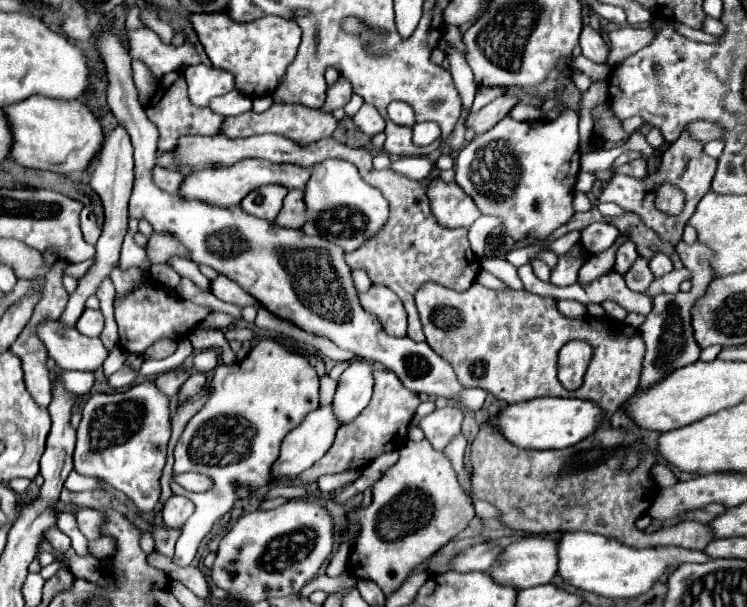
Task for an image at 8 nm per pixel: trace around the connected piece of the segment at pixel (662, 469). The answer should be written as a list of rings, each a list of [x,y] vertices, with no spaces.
[[[663,463],[656,464],[650,471],[650,475],[661,488],[673,486],[678,482],[670,467]]]

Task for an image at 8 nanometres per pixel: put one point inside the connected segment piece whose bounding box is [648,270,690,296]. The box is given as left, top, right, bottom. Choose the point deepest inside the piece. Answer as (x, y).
(670, 283)

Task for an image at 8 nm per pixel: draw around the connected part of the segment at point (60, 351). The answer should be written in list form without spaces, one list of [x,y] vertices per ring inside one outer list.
[[[42,322],[38,336],[46,344],[50,358],[66,370],[98,370],[108,358],[108,350],[100,338],[82,336],[76,328],[66,328],[60,322]]]

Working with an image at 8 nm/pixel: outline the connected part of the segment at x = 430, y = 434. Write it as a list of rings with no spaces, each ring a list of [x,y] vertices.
[[[446,406],[446,408],[436,408],[432,414],[424,416],[418,426],[430,440],[430,444],[436,450],[442,450],[448,446],[458,434],[460,434],[460,424],[462,424],[462,410],[458,406]]]

